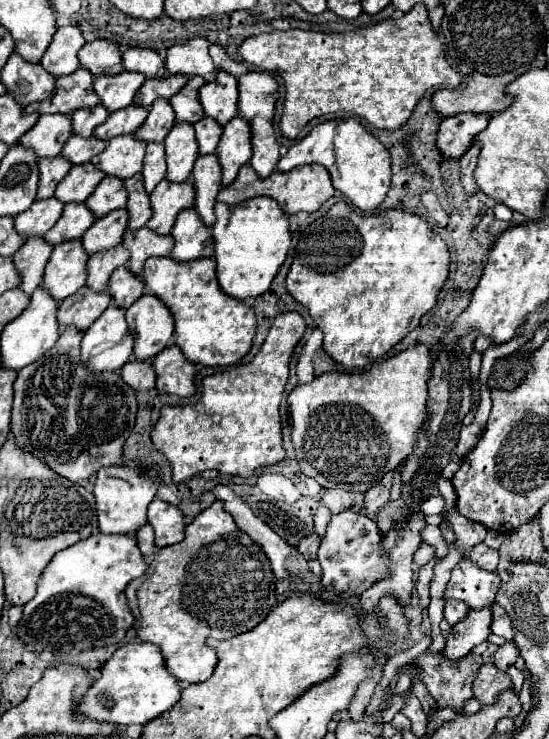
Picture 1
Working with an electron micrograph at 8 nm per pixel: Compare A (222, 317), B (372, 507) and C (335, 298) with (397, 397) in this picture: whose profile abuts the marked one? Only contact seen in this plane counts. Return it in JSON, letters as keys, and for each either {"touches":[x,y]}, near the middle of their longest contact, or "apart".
{"A":"apart","B":{"touches":[377,482]},"C":{"touches":[363,369]}}

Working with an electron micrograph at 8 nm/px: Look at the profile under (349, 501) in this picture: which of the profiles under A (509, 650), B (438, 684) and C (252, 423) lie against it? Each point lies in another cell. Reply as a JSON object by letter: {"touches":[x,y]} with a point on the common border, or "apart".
{"A":"apart","B":"apart","C":"apart"}

